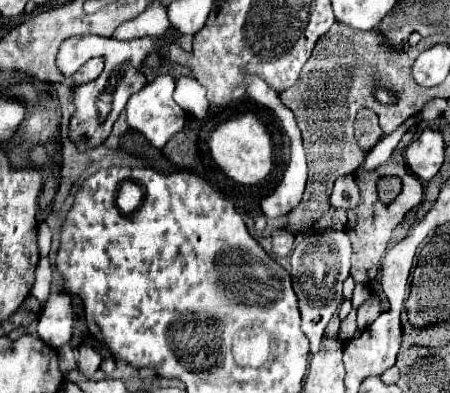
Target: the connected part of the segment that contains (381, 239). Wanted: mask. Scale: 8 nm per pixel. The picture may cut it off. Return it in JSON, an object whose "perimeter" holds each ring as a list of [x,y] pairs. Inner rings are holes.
{"perimeter":[[[408,131],[402,137],[398,148],[394,150],[392,158],[378,166],[376,170],[366,171],[364,166],[361,165],[356,170],[356,184],[360,188],[360,204],[352,210],[348,210],[348,226],[346,226],[346,234],[350,236],[350,242],[352,242],[352,278],[354,282],[362,282],[362,284],[368,284],[370,280],[374,280],[380,264],[382,264],[382,256],[384,256],[384,250],[386,250],[386,244],[390,240],[390,234],[392,230],[402,222],[404,214],[418,206],[420,200],[422,200],[422,184],[418,178],[414,178],[414,174],[408,172],[406,168],[406,162],[404,162],[404,148],[406,148],[413,139],[413,133]],[[382,176],[398,176],[402,180],[402,192],[390,202],[390,204],[384,204],[380,198],[378,198],[378,192],[376,192],[376,182],[378,178]]]}

